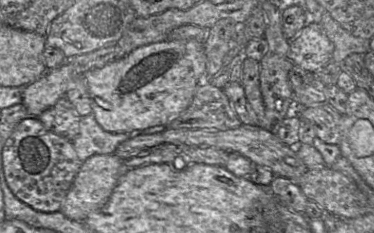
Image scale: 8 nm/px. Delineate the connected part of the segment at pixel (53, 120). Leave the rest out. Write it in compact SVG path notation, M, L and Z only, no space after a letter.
M63 96L37 119L47 130L72 141L79 132L81 117L67 97Z

